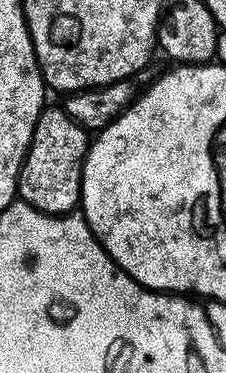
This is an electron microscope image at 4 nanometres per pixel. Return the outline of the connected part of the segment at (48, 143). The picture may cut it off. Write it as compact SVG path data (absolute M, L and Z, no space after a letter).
M43 108L18 176L18 197L41 213L73 213L82 200L82 164L88 133L66 114L65 108Z

